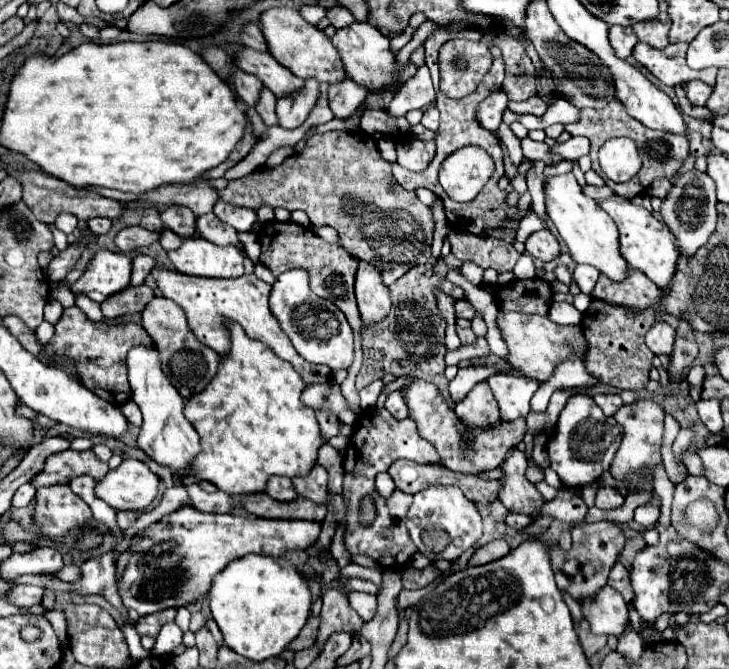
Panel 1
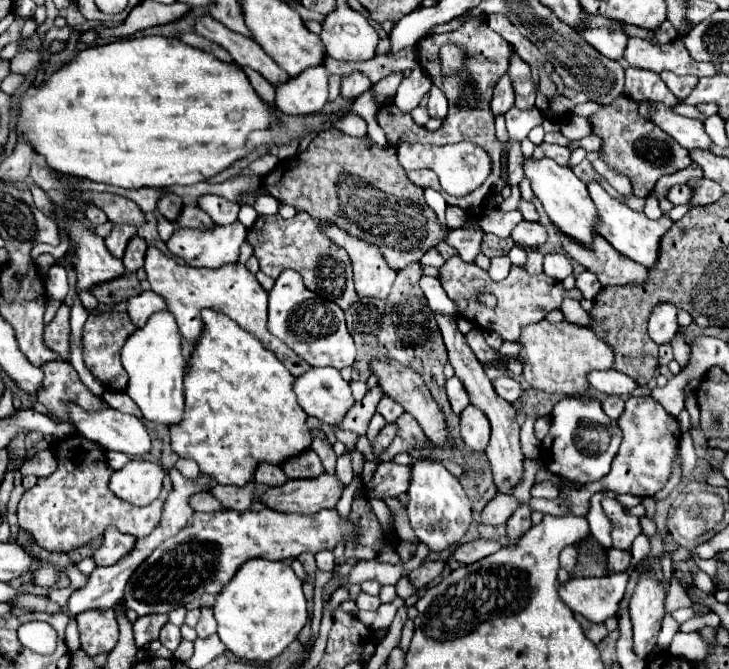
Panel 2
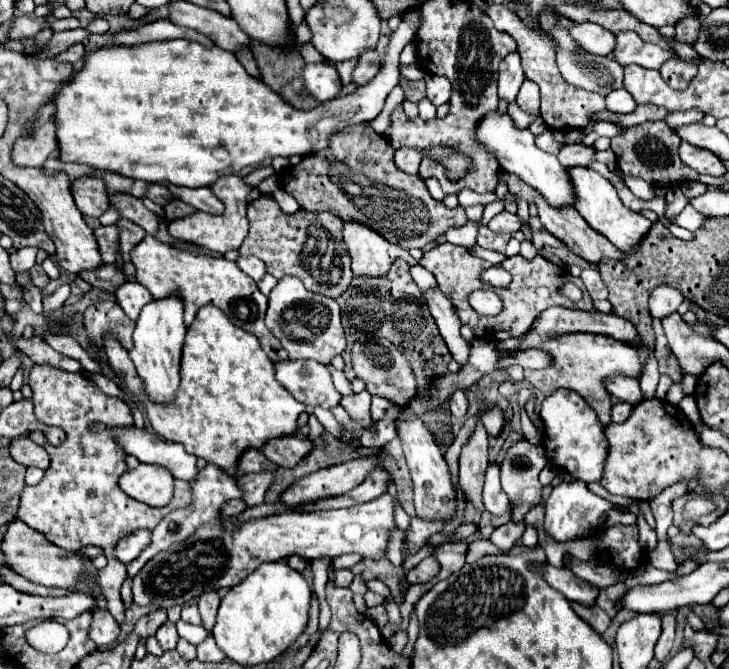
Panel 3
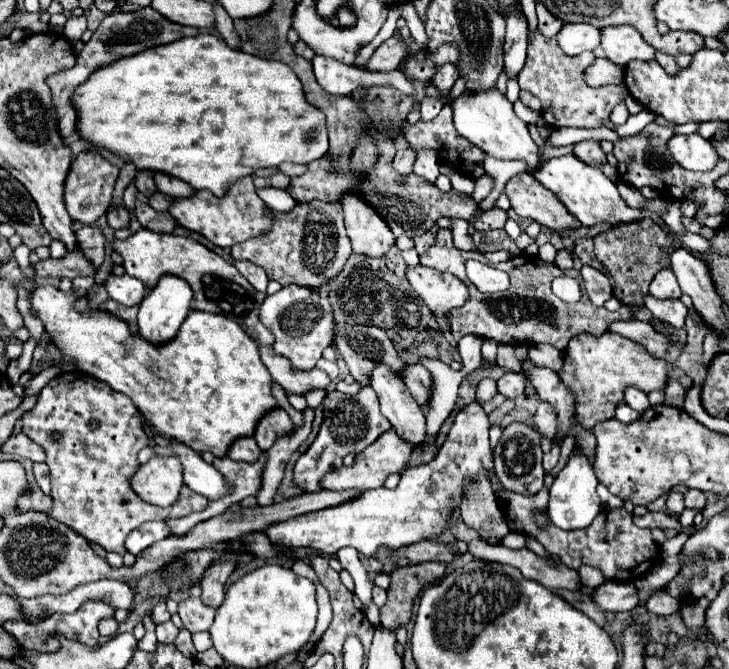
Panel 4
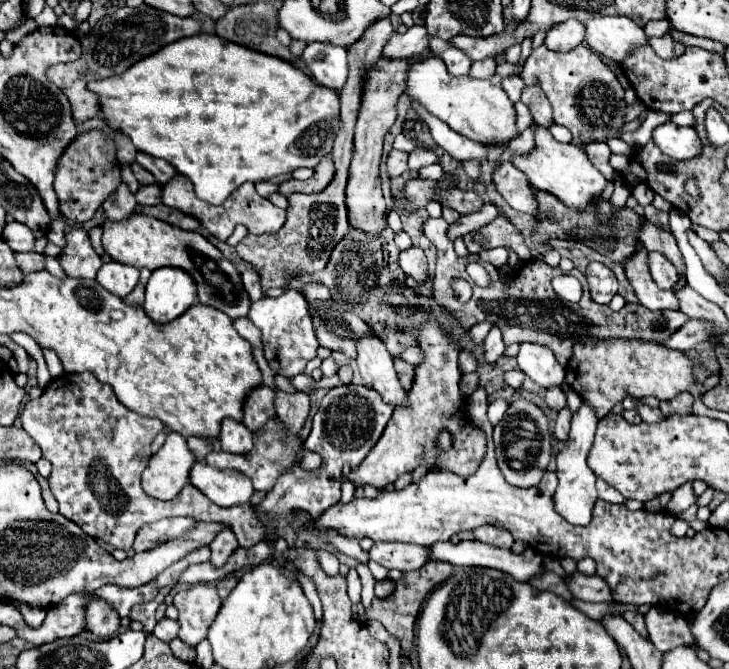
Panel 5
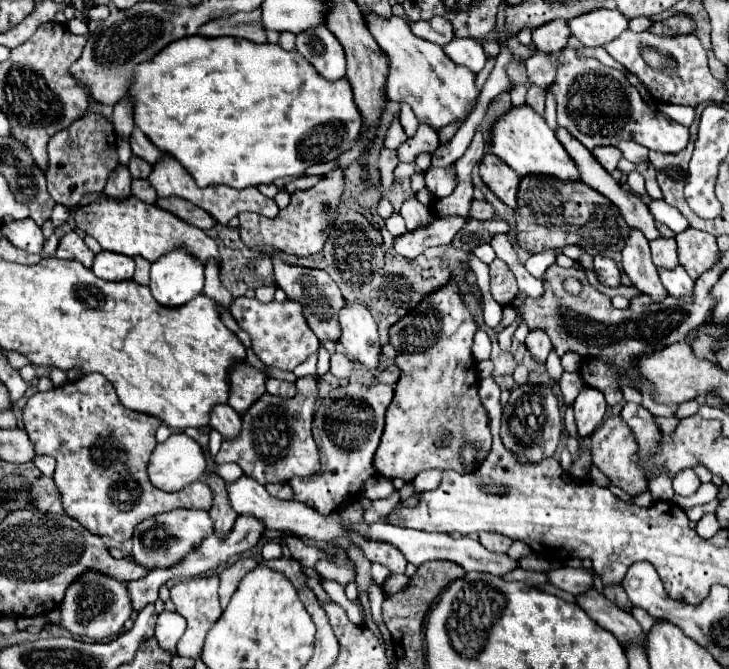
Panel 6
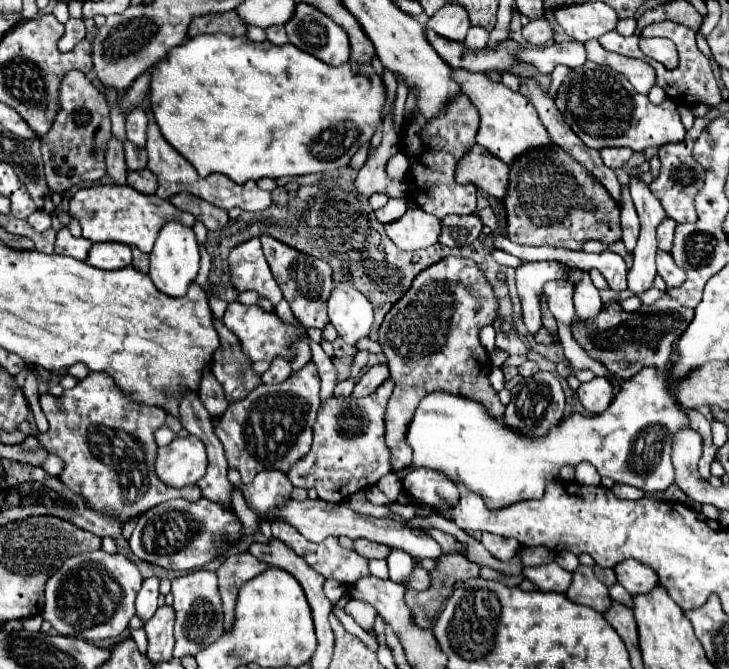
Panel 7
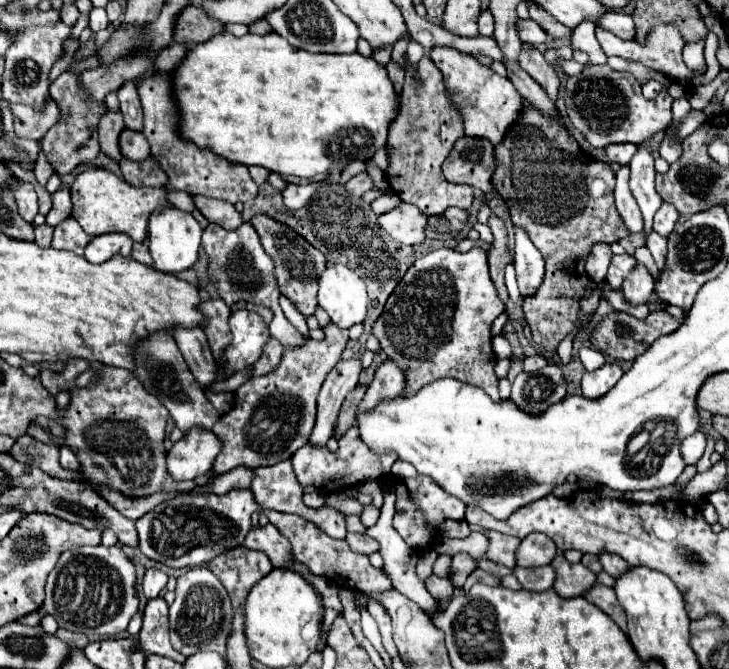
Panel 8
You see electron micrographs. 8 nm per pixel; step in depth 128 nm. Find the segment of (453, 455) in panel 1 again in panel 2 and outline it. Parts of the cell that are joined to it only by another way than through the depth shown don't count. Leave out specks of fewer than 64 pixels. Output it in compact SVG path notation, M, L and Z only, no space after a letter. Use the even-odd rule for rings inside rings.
M372 360L372 362L370 362L370 368L372 368L372 374L378 378L378 386L382 388L384 396L396 398L396 402L398 402L408 414L412 414L412 416L418 420L418 424L422 426L424 434L426 434L434 444L438 444L438 446L450 446L450 444L452 444L452 440L448 438L448 432L446 432L444 414L440 412L438 404L432 400L430 390L426 388L426 384L422 382L422 378L420 378L418 372L414 372L412 368L402 366L402 364L396 362L396 360Z

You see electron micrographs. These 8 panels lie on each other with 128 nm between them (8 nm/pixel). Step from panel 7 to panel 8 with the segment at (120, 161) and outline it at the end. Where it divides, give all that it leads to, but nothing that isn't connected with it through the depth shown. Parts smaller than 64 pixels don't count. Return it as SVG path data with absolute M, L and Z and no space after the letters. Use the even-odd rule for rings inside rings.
M104 112L98 124L100 132L100 148L104 154L108 154L114 160L120 160L120 150L118 150L118 136L124 130L124 120L120 112Z

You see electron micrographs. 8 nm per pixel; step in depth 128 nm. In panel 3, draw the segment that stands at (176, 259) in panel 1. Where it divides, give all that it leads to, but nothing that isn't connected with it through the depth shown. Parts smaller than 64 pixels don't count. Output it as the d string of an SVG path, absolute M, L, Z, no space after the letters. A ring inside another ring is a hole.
M232 174L232 176L218 178L210 186L210 190L216 194L216 198L220 198L220 202L224 202L224 214L212 216L212 214L204 214L204 212L198 210L196 214L170 220L168 222L168 230L178 240L204 246L204 248L208 248L212 252L218 252L218 254L224 254L228 250L238 250L242 246L246 234L248 234L248 218L246 218L246 206L248 206L248 202L246 202L246 198L252 192L252 188L244 182L242 176Z

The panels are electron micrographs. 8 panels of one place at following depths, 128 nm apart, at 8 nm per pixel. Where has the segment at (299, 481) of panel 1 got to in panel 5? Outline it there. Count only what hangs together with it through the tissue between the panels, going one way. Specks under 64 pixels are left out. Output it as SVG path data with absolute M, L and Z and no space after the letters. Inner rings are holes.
M260 384L256 386L248 396L246 396L246 402L244 402L244 426L248 426L250 430L256 430L260 426L264 426L264 422L274 414L274 390Z

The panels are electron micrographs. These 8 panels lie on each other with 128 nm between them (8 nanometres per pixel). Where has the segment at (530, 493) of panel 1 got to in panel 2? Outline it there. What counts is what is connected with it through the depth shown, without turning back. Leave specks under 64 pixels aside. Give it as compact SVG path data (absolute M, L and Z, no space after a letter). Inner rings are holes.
M436 314L436 322L440 326L440 332L444 336L444 344L448 348L448 356L450 356L450 364L454 366L456 376L462 380L470 404L480 408L488 420L490 420L490 428L492 428L492 436L490 436L490 444L486 448L486 454L490 458L492 464L492 474L494 474L494 484L500 492L510 494L510 490L516 486L516 482L522 476L522 460L524 454L520 450L520 426L516 422L516 408L508 402L504 402L504 398L500 398L492 386L492 382L488 380L484 366L478 362L476 354L470 350L470 346L466 344L466 336L458 330L456 318L454 316L446 316L446 314Z

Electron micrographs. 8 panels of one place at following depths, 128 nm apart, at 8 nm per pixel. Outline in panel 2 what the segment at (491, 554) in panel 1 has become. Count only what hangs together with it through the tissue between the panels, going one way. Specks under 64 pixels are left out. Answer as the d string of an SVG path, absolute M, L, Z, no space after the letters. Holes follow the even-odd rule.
M474 540L468 544L462 544L454 550L452 558L460 564L472 564L476 560L482 560L484 556L488 556L490 552L500 550L502 544L500 542L490 542L490 540Z

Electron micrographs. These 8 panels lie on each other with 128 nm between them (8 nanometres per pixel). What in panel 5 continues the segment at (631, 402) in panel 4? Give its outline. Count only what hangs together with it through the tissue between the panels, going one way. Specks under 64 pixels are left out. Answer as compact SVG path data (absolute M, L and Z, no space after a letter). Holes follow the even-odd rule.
M638 404L638 414L642 416L642 420L644 422L648 422L648 424L656 424L656 422L660 422L660 420L664 420L664 416L662 416L662 412L660 412L660 408L650 408L650 406L644 406L644 404Z

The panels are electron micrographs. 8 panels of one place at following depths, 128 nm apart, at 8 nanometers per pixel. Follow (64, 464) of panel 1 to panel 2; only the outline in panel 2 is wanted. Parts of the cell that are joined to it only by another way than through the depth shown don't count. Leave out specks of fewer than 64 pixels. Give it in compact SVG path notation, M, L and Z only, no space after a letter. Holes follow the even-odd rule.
M40 450L30 458L24 458L20 462L20 472L22 476L34 474L38 478L50 476L56 470L56 454L52 450Z

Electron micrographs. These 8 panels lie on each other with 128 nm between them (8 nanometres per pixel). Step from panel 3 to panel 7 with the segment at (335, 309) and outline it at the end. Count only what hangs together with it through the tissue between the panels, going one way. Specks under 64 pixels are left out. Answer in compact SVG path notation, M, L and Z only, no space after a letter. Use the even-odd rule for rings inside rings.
M230 302L228 304L228 310L224 314L224 324L228 330L232 330L238 340L240 340L240 346L242 346L242 352L252 360L266 360L270 362L272 358L276 356L284 356L284 358L290 358L290 340L292 338L300 338L302 330L296 330L294 326L288 326L284 324L276 312L264 312L262 308L258 306L244 306L240 302Z

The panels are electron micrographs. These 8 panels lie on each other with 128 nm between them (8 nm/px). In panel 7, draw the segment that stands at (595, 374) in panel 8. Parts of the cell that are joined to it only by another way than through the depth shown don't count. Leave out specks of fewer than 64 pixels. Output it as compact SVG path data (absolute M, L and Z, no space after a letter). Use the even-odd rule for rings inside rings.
M594 376L590 382L580 384L578 398L590 414L600 414L614 398L614 386L608 378Z

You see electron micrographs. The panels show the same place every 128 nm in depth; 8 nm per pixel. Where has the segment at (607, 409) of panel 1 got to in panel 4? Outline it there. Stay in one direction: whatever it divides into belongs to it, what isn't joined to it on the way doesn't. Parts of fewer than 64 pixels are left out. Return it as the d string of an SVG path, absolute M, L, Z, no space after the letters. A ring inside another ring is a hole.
M620 404L620 406L616 408L616 418L618 418L618 420L622 420L622 422L626 422L626 424L634 422L638 416L640 416L640 414L638 414L638 412L634 412L628 404Z

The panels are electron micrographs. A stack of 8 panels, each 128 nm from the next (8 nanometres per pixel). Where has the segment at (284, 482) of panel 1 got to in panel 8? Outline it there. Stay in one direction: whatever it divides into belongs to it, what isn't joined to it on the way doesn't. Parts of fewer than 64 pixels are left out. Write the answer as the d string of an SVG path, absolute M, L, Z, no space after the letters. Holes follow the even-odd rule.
M172 326L172 336L190 368L194 374L196 382L200 386L208 386L216 380L216 362L210 352L210 346L206 342L206 334L202 328L182 328L182 326Z

